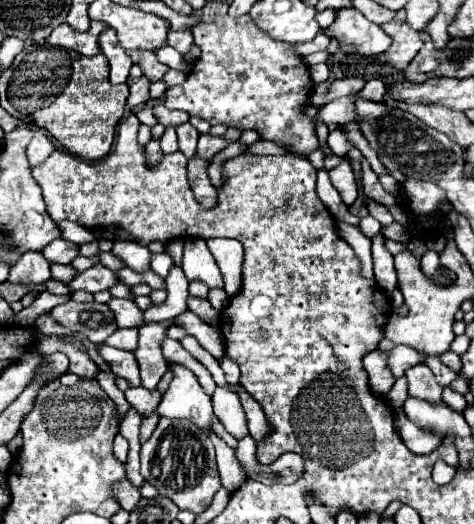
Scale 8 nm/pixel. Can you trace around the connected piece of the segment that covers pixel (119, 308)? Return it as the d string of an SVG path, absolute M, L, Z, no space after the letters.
M112 299L108 305L116 315L118 327L136 327L138 329L138 325L144 325L142 311L138 309L138 305L132 299Z

